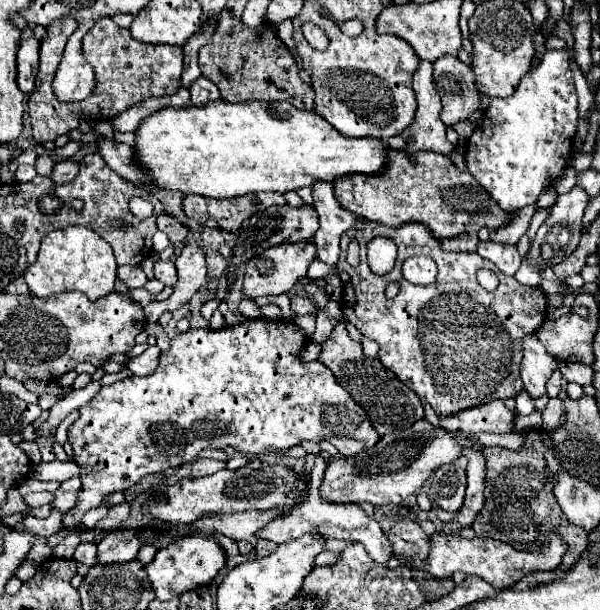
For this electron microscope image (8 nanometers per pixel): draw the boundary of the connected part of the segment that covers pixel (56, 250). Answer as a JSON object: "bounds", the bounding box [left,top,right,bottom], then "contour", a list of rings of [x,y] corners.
{"bounds":[24,226,116,300],"contour":[[[70,226],[64,230],[54,230],[42,238],[38,258],[32,266],[26,268],[24,280],[28,288],[38,298],[48,298],[58,292],[80,290],[90,300],[98,300],[114,292],[116,280],[116,260],[108,242],[104,242],[96,232],[84,226]]]}

